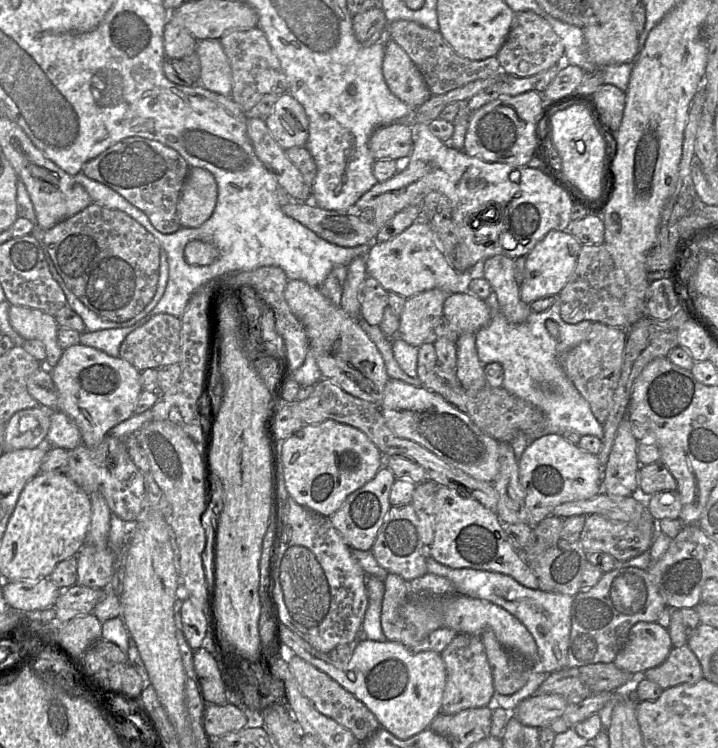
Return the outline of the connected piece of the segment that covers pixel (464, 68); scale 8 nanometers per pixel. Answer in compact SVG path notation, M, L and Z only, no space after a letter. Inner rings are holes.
M410 20L388 23L387 35L401 46L421 72L432 95L446 94L476 80L499 75L501 65L497 56L484 60L470 60L459 55L443 38L439 31L427 28Z

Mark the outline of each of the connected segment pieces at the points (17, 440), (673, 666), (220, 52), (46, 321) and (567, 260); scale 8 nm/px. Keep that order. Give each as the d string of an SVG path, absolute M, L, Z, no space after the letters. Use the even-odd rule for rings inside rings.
M44 406L16 412L5 425L6 451L38 447L46 440L51 412Z
M687 643L673 647L662 664L643 673L643 678L658 684L662 689L693 684L702 677L701 664Z
M205 39L197 43L200 59L199 83L206 89L231 96L232 72L227 55L218 39Z
M10 304L9 320L11 326L25 340L42 342L46 350L46 359L42 364L52 370L63 353L57 339L60 327L54 316L38 309Z
M550 231L525 257L525 272L520 297L527 304L548 296L558 296L571 277L582 244L570 231Z

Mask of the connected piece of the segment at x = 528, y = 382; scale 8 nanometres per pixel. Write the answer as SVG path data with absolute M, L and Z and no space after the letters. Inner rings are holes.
M492 291L485 300L490 312L489 323L475 333L476 349L480 361L486 365L492 362L503 367L503 387L511 394L526 400L539 408L546 417L542 431L519 432L511 441L516 459L519 462L525 449L537 438L546 434L562 434L570 430L582 435L592 435L602 440L603 425L593 415L587 400L567 378L559 364L562 354L581 343L590 333L592 322L581 321L576 324L561 318L561 305L557 299L547 310L534 312L519 324L509 322L500 310L497 294ZM547 320L555 321L560 327L558 338L547 330Z

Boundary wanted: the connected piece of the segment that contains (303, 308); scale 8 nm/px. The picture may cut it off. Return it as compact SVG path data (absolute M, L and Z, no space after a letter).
M288 280L284 297L291 312L304 326L307 333L309 350L316 359L322 378L333 381L345 392L373 403L380 409L384 389L389 377L379 350L364 331L358 319L348 315L340 306L334 305L321 293L320 287L311 286L302 280Z

